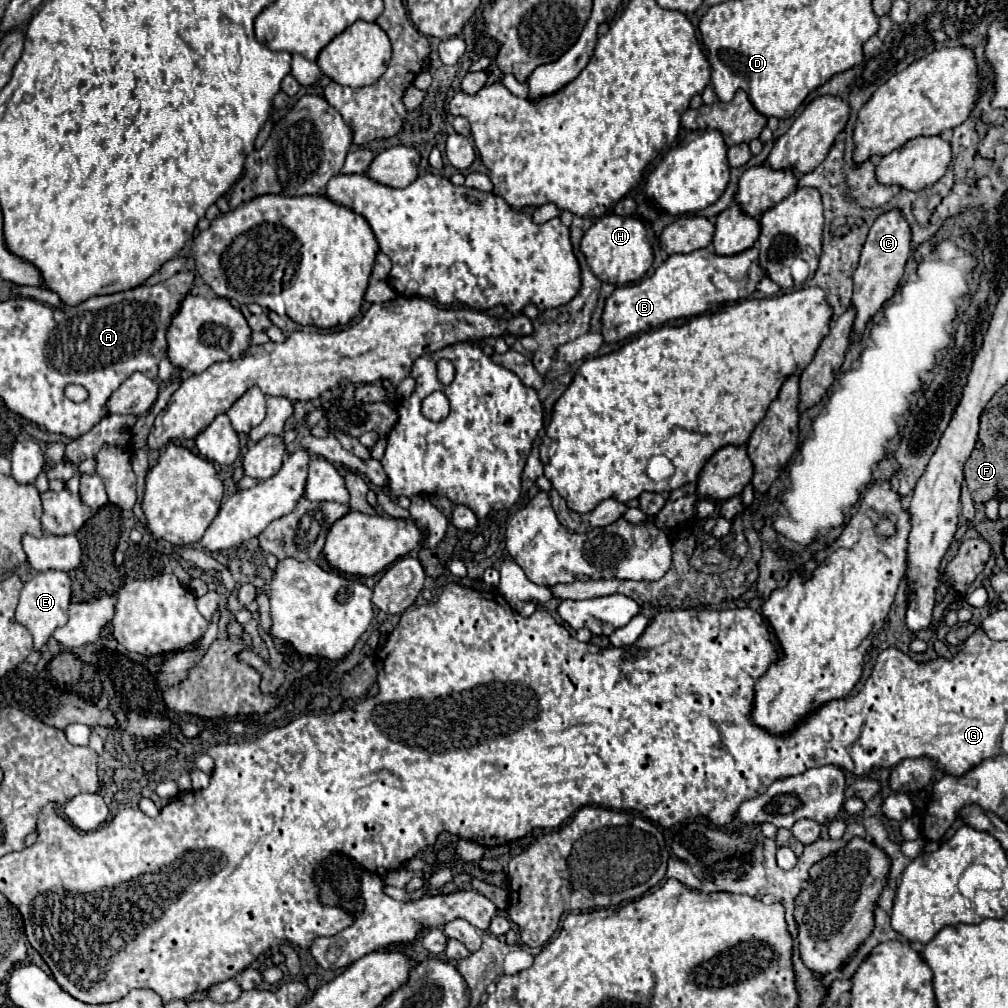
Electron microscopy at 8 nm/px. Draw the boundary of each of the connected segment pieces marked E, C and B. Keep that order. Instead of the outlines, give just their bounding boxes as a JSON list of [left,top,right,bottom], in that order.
[[16,570,70,664],[852,208,910,340],[600,244,768,342]]

